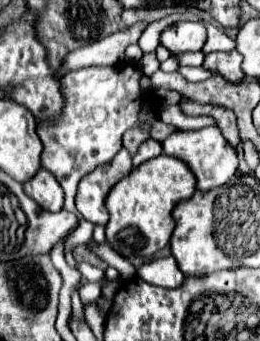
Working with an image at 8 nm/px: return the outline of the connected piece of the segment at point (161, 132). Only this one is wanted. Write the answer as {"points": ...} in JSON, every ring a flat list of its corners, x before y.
{"points":[[157,118,157,120,155,120,155,124,153,124,153,130,151,130,151,138,155,138,155,140,163,142,171,132,175,132,175,128,173,128,173,126,163,124,163,122]]}

